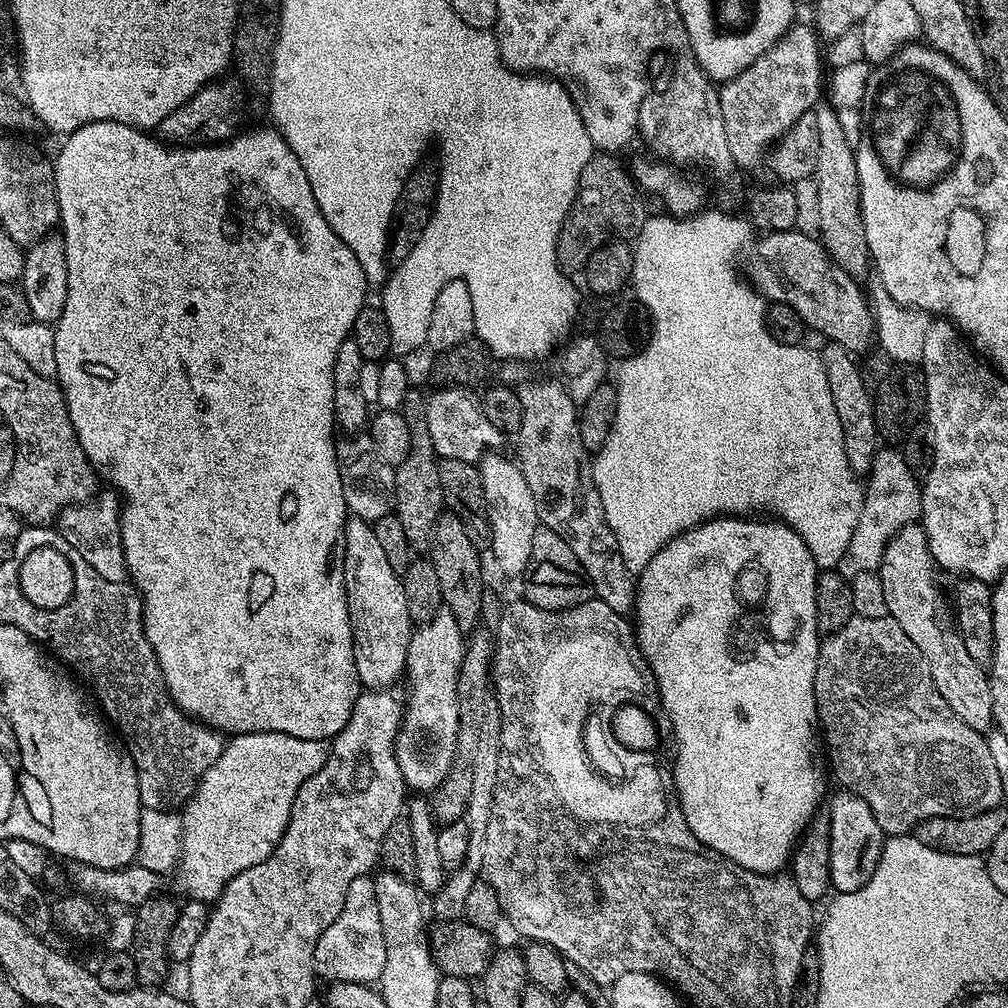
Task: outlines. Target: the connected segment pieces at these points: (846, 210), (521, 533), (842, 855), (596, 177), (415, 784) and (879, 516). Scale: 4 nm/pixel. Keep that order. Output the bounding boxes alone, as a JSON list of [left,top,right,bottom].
[[814,103,870,278],[479,454,538,577],[826,790,886,893],[556,154,646,273],[396,610,465,793],[836,446,922,582]]

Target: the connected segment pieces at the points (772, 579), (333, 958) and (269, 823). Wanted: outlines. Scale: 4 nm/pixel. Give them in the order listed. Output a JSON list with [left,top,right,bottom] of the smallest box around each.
[[634,516,826,874],[314,875,386,985],[180,732,330,902]]

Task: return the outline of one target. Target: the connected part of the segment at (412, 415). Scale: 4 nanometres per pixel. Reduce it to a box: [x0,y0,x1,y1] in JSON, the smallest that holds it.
[395,390,445,554]

